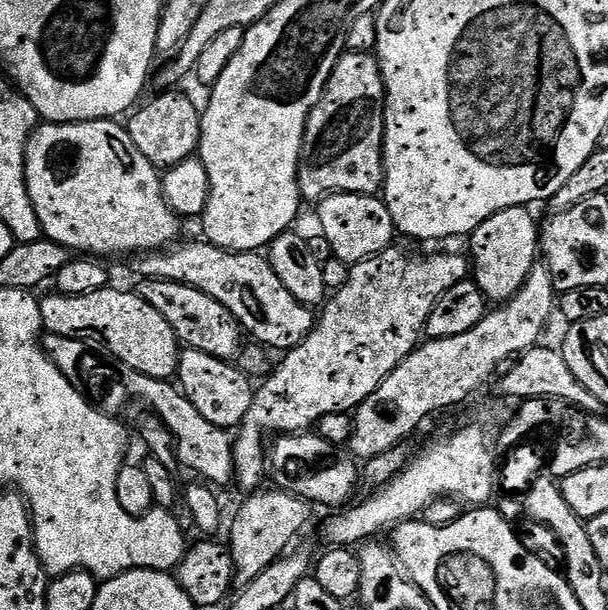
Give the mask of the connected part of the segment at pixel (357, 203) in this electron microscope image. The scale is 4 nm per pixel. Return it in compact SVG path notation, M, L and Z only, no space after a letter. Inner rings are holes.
M333 192L318 201L319 228L331 247L330 255L348 266L359 264L392 247L397 229L386 204L378 195L362 196L356 192Z

